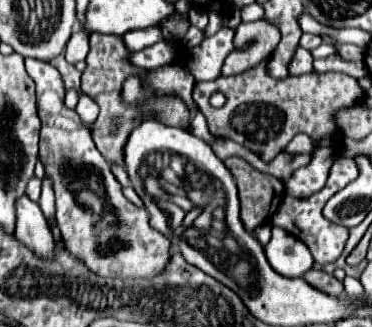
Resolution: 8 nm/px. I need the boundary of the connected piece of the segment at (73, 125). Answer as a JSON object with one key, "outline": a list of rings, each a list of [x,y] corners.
{"outline":[[[25,58],[25,68],[27,74],[33,78],[35,86],[37,86],[37,108],[39,108],[39,118],[43,122],[41,128],[41,140],[39,140],[39,156],[45,164],[45,172],[51,176],[53,180],[53,190],[55,190],[55,216],[57,216],[57,224],[61,234],[65,236],[67,248],[69,252],[83,260],[89,270],[93,270],[99,276],[113,276],[113,278],[151,278],[159,272],[163,272],[163,268],[169,262],[169,248],[171,242],[161,236],[161,232],[153,230],[149,226],[149,214],[143,208],[133,206],[121,192],[121,184],[115,180],[115,176],[111,174],[109,162],[101,156],[101,152],[97,152],[91,132],[83,126],[83,122],[79,120],[75,110],[65,108],[63,98],[65,98],[65,84],[61,80],[61,74],[57,72],[57,68],[53,68],[49,62],[41,62],[35,58]]]}

